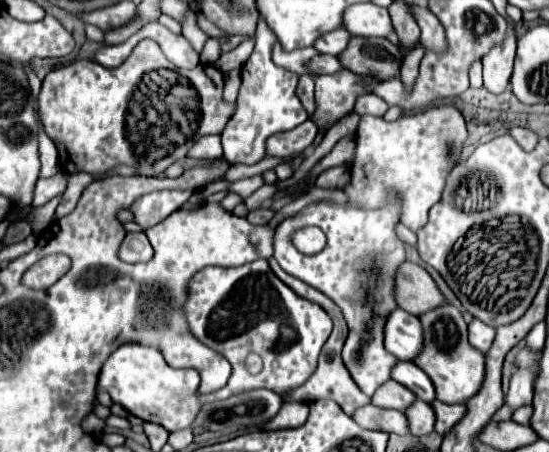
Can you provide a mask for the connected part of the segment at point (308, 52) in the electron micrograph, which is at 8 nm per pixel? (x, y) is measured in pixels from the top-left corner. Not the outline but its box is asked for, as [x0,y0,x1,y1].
[273,43,319,75]

